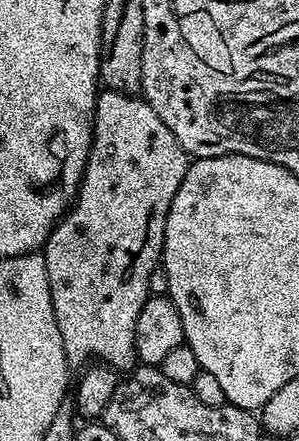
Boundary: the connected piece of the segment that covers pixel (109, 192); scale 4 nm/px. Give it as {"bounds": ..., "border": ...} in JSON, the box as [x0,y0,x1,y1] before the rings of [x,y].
{"bounds":[44,88,188,372],"border":[[[109,88],[103,89],[99,93],[98,104],[94,108],[94,140],[90,143],[90,155],[86,161],[86,170],[82,173],[82,182],[78,186],[78,196],[66,213],[58,219],[54,229],[46,237],[46,245],[44,247],[46,275],[48,276],[48,288],[52,296],[52,308],[56,316],[56,324],[60,328],[66,360],[71,367],[78,365],[78,367],[81,367],[91,360],[97,360],[99,363],[113,366],[119,372],[126,372],[135,365],[136,320],[140,316],[140,308],[144,308],[146,299],[151,297],[149,277],[152,275],[152,270],[155,266],[159,265],[162,257],[162,245],[166,235],[166,217],[170,211],[170,201],[174,199],[180,184],[184,180],[187,165],[188,155],[186,151],[176,140],[176,136],[172,136],[168,124],[164,124],[164,120],[160,120],[160,116],[156,116],[156,112],[146,103],[145,98],[135,96],[133,93]]]}

